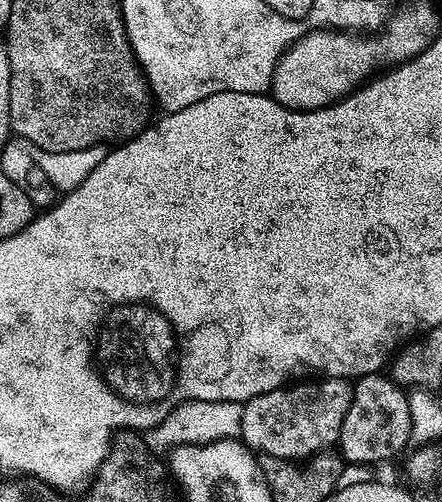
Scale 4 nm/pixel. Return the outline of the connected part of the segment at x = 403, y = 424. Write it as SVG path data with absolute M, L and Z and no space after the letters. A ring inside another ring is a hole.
M382 372L365 374L353 383L352 389L352 404L348 404L348 412L344 416L344 422L340 424L336 443L341 461L356 466L373 467L374 462L386 462L398 453L401 455L411 441L413 428L407 391Z

